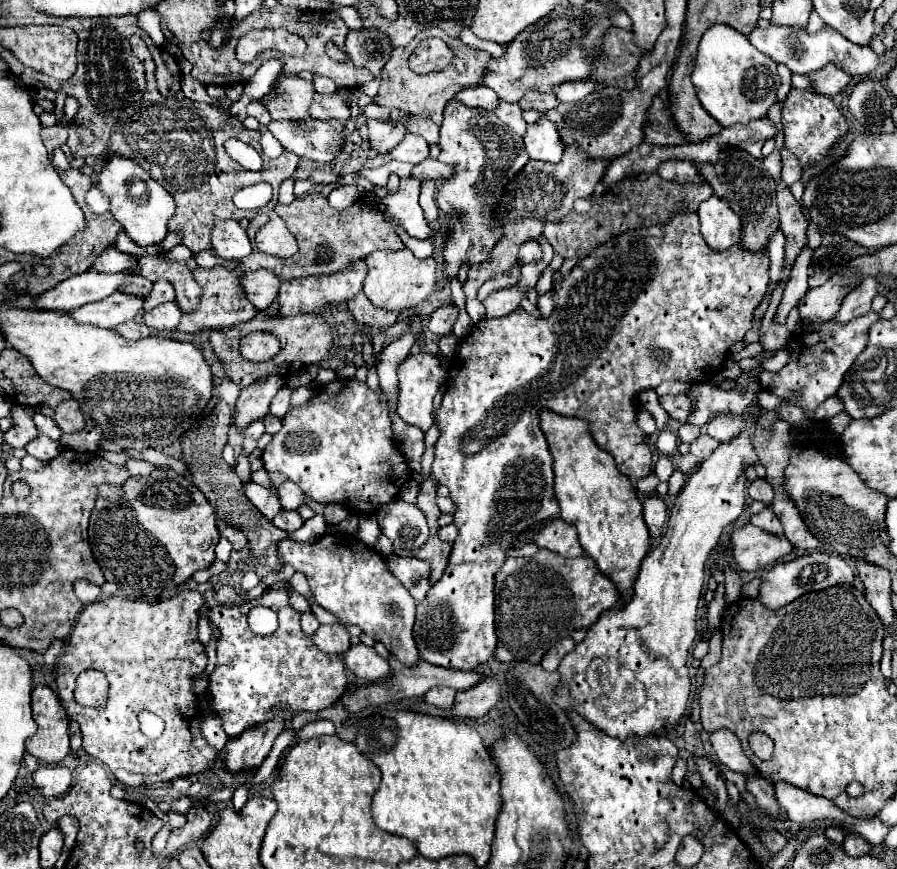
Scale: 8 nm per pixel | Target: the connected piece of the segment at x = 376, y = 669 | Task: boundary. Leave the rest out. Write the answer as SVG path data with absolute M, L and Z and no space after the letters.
M358 644L358 646L352 646L344 656L342 656L344 664L358 676L358 678L364 678L368 682L372 680L380 680L384 676L388 676L390 668L388 668L388 662L384 658L380 658L376 654L374 648L368 648L364 644Z

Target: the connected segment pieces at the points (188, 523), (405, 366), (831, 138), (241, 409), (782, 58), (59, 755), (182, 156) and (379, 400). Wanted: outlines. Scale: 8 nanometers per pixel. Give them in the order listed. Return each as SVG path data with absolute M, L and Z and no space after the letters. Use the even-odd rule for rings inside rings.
M168 470L164 476L132 476L124 486L102 486L96 506L90 516L88 540L92 556L102 568L108 582L118 584L122 596L130 600L156 602L170 598L180 584L184 584L196 570L208 568L214 562L214 548L218 544L216 512L188 476Z
M418 352L410 354L400 366L398 366L398 382L400 382L400 396L398 396L398 416L410 424L426 432L432 426L432 400L440 384L444 384L448 378L446 370L440 366L440 356Z
M792 88L784 100L782 126L784 126L784 144L790 152L794 152L800 158L800 166L808 166L824 158L830 146L842 134L848 132L846 118L840 114L832 98L824 94L816 94L812 90L798 90L798 88Z
M268 376L244 388L234 406L234 424L238 432L244 432L252 420L264 418L268 414L268 406L276 392L282 388L284 378Z
M770 26L768 30L754 28L748 34L748 40L760 52L768 54L774 62L786 64L790 68L790 72L794 72L794 74L808 74L808 72L820 70L828 62L836 62L852 76L868 76L880 64L880 56L870 46L856 46L850 40L846 40L840 32L836 32L834 28L824 28L816 34L808 34L806 30L794 32L790 28L780 28L780 26Z
M48 686L32 690L32 714L38 732L26 740L26 752L42 764L58 764L70 752L70 720L60 698Z
M146 82L146 92L140 104L126 108L116 122L116 128L112 128L108 152L118 152L122 156L128 156L130 160L136 160L144 170L152 172L152 178L160 182L168 192L176 192L176 218L168 222L168 228L170 232L182 236L182 244L186 248L190 248L192 252L200 252L210 248L212 228L216 220L234 218L238 208L234 206L232 196L236 190L256 182L272 184L272 210L278 202L278 188L282 180L290 178L298 166L298 156L284 150L282 156L274 160L262 154L262 170L250 172L224 152L222 144L228 138L238 138L262 152L260 132L244 128L244 124L232 114L222 112L206 102L194 102L188 98L162 98L156 82ZM154 112L156 116L148 116Z
M356 378L336 380L324 388L318 388L316 400L312 400L308 408L288 410L282 430L274 434L272 444L264 448L262 462L266 472L284 474L288 480L296 482L312 500L320 504L344 504L356 514L374 512L380 504L392 500L408 482L408 464L394 444L386 398L384 394L376 396L364 382L358 382Z

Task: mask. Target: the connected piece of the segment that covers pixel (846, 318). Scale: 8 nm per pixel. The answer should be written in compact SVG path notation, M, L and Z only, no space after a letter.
M864 280L864 284L860 284L860 288L852 290L844 298L838 314L832 320L836 320L838 324L848 324L850 320L864 316L870 310L872 298L876 296L876 288L878 288L878 280Z

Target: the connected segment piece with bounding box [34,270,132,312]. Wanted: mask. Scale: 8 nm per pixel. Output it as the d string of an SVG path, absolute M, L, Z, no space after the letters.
M84 272L70 276L68 280L60 282L50 292L44 292L38 296L34 308L44 310L76 310L88 302L104 300L106 296L120 290L120 286L130 280L130 272L116 272L116 274L104 274L104 272Z

